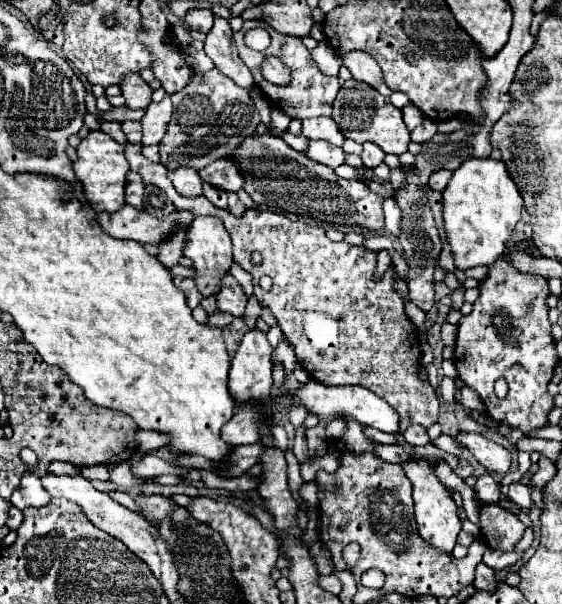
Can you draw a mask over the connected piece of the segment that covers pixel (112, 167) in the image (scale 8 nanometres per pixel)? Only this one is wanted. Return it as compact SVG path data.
M101 130L89 132L79 148L77 148L77 162L73 162L73 170L75 176L79 178L79 182L83 184L83 192L87 196L87 200L91 202L91 206L101 212L117 212L125 206L125 184L127 184L127 174L129 174L129 162L125 158L125 150L121 144L117 144L113 138L109 138L107 134L103 134Z

